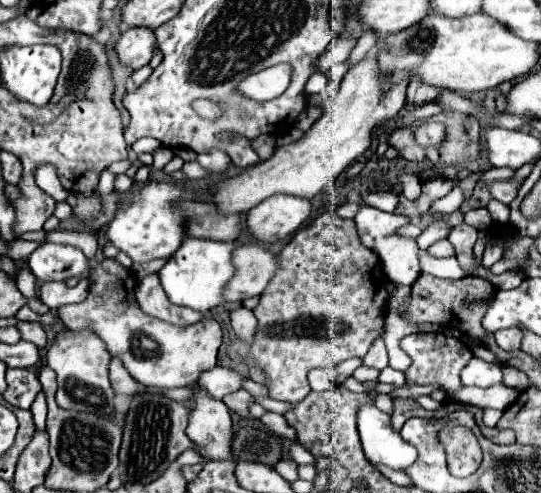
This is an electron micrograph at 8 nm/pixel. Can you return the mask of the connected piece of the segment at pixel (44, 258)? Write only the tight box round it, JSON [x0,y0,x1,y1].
[28,243,88,281]

